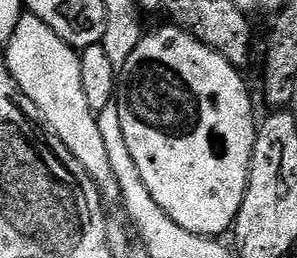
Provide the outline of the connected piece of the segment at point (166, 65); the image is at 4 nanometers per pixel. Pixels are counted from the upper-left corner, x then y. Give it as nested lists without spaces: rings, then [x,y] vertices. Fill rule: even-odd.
[[[168,27],[172,29],[156,29],[145,32],[144,37],[130,51],[130,59],[126,59],[118,69],[118,84],[114,104],[118,111],[118,119],[122,119],[122,136],[126,139],[126,147],[130,147],[130,159],[138,166],[138,175],[142,175],[142,183],[146,183],[146,191],[178,223],[178,227],[186,227],[186,231],[194,231],[194,235],[203,237],[223,238],[224,232],[231,230],[236,223],[236,216],[242,207],[242,199],[246,195],[248,176],[250,175],[250,163],[252,152],[256,142],[256,130],[258,128],[258,117],[252,114],[252,97],[248,94],[248,85],[243,81],[241,70],[235,69],[229,61],[222,59],[222,55],[215,53],[210,47],[206,47],[198,39],[184,32],[179,27]]]

